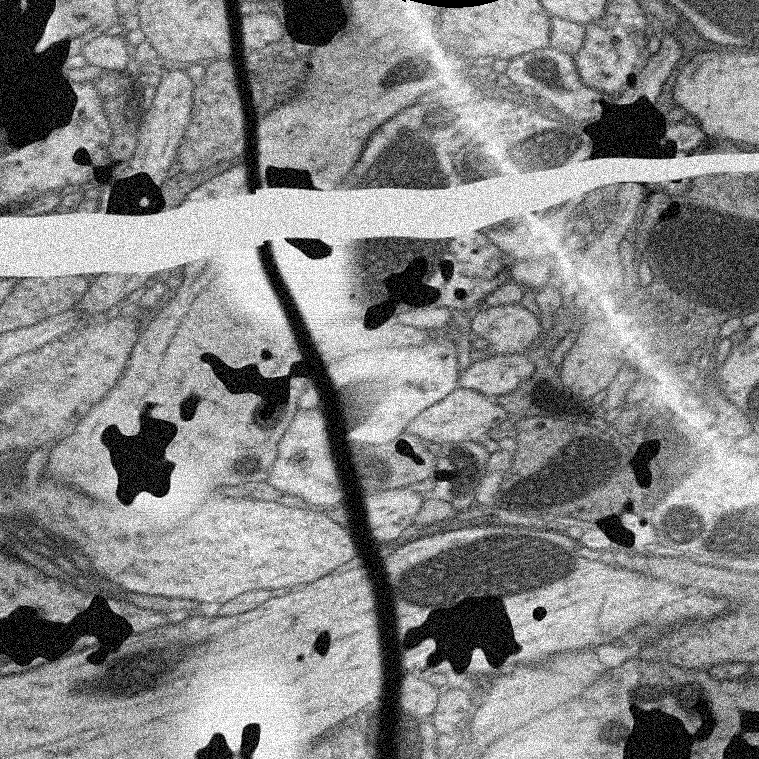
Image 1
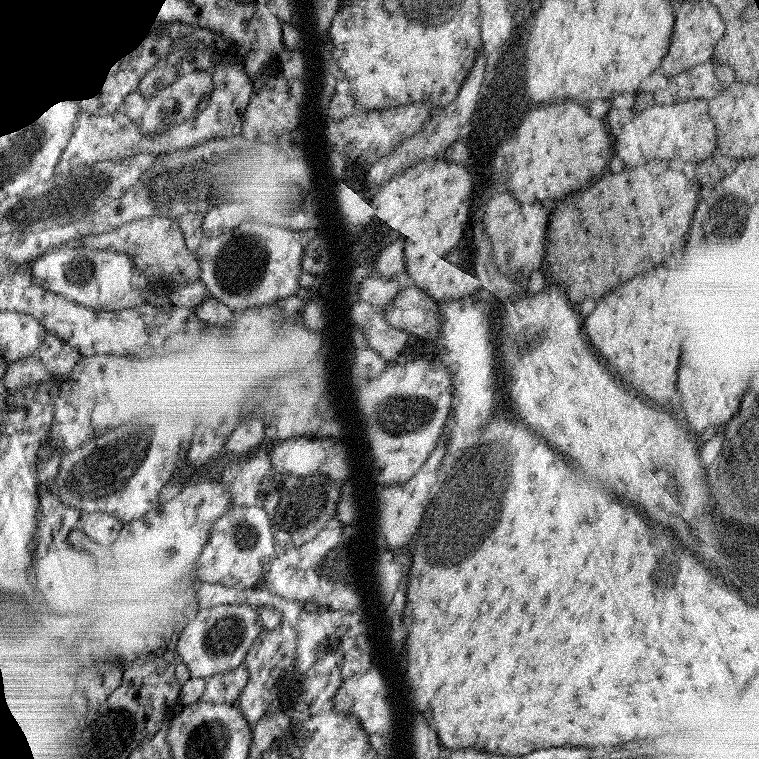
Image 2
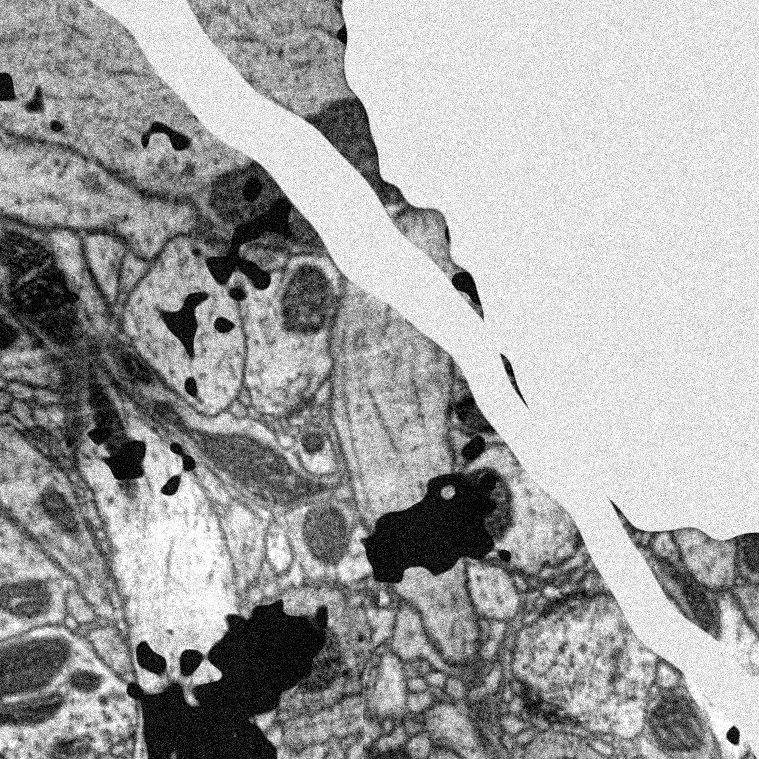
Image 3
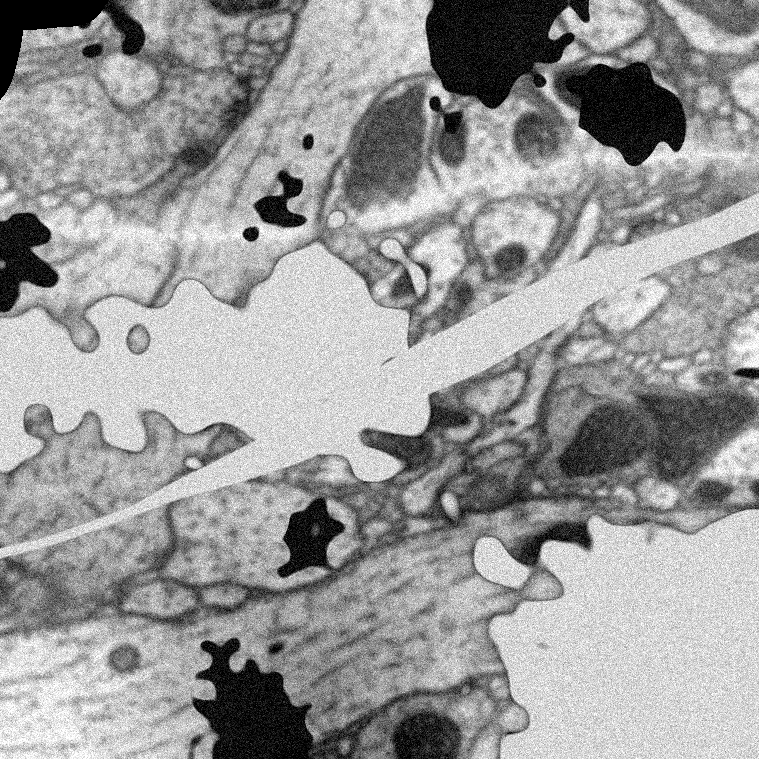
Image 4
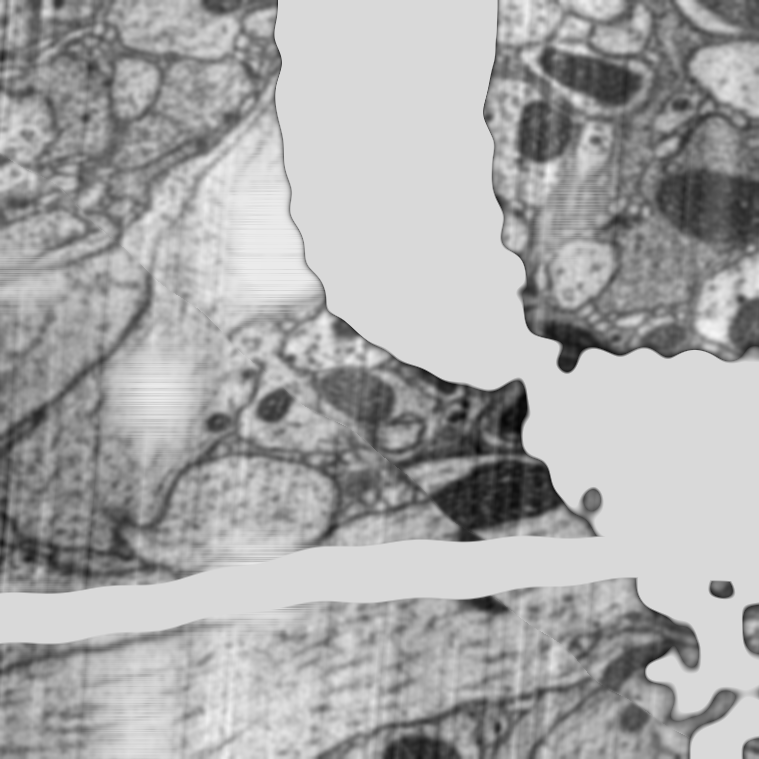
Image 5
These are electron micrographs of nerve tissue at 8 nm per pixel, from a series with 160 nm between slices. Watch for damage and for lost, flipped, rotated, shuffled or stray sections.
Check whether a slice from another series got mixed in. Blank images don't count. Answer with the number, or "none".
2

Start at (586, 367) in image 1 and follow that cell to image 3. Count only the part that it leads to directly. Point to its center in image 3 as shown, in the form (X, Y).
(494, 594)

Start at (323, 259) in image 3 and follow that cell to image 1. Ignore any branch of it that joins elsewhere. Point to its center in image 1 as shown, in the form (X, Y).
(312, 466)

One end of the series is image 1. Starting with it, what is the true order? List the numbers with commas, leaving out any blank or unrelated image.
1, 5, 4, 3

